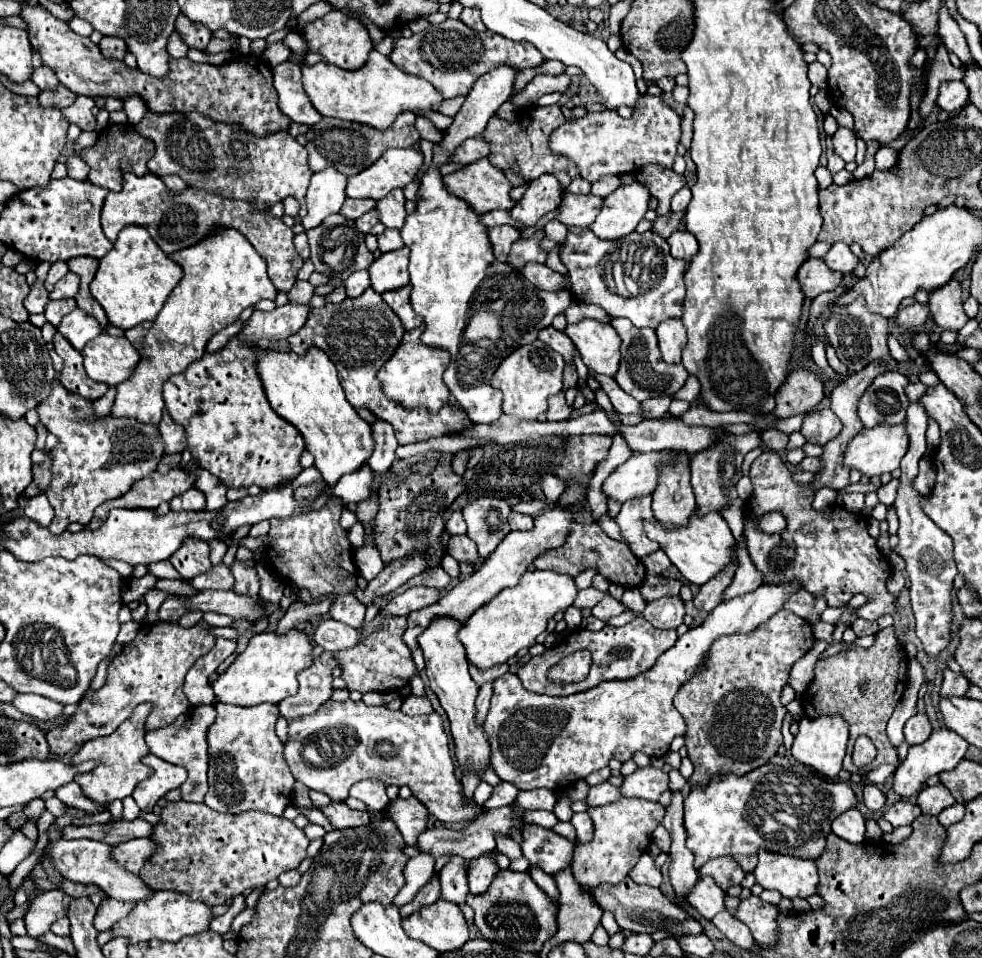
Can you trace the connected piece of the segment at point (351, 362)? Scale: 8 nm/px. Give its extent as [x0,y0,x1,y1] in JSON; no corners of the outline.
[288,288,474,444]

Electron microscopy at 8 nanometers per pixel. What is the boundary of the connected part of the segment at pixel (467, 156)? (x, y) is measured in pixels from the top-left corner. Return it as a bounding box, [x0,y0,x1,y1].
[454,138,490,164]

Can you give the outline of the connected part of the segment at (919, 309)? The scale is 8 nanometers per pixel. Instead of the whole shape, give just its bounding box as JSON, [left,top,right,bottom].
[896,302,930,330]

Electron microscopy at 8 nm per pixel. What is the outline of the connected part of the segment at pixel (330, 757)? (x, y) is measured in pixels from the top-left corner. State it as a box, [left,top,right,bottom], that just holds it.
[284,692,484,824]

